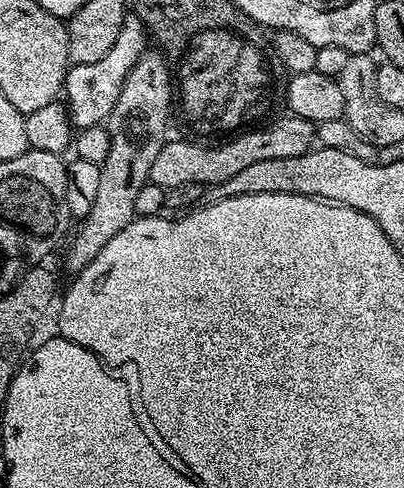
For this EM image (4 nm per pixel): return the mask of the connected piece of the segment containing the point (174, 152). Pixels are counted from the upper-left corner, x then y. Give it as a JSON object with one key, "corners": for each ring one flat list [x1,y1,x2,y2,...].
{"corners":[[292,113,284,114,284,119,275,117,273,125,265,131,253,129,251,133,240,130,232,134,232,139,217,147,202,147,199,143,190,143,187,139,175,139,163,144,161,153,149,168,149,182,164,189,182,187,184,183,195,183,198,187,216,187,219,183,229,181,229,177,237,177,241,169,249,169,257,161,277,161,289,157,301,157,316,146,316,124,305,121,305,117,297,117]]}

